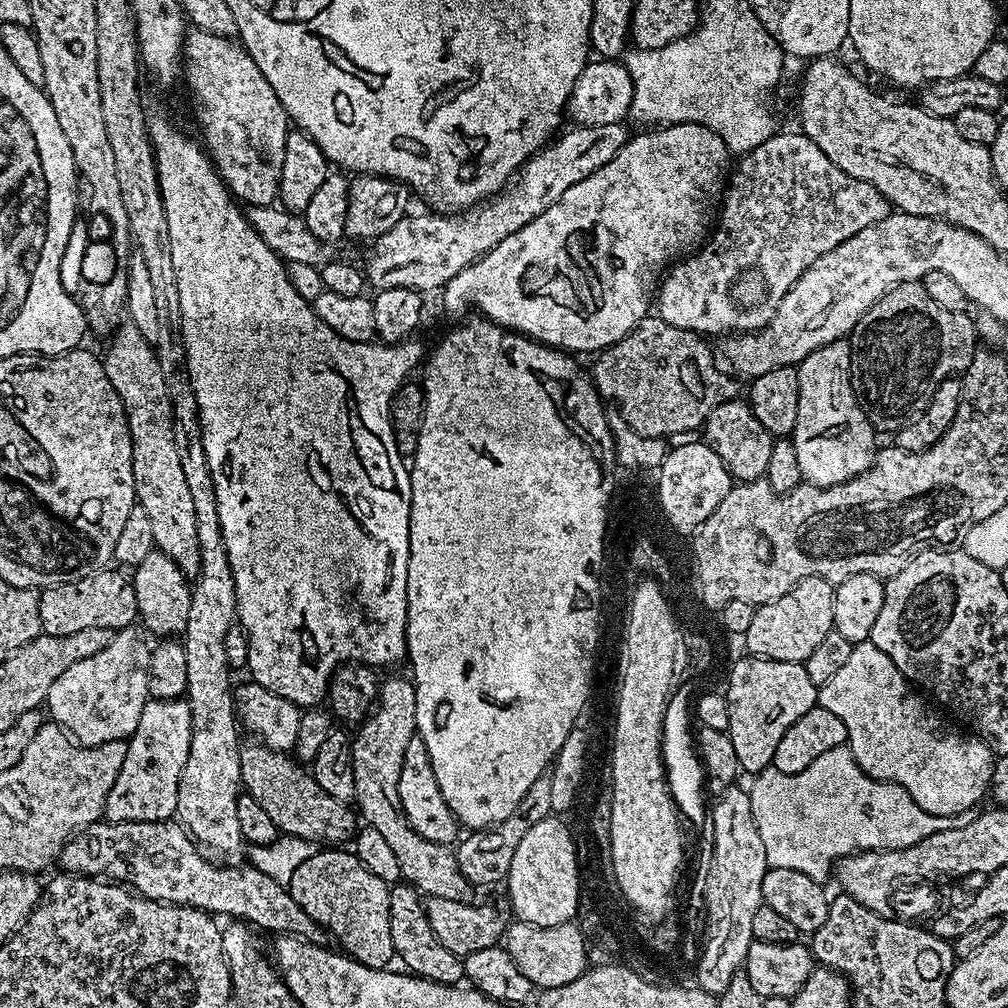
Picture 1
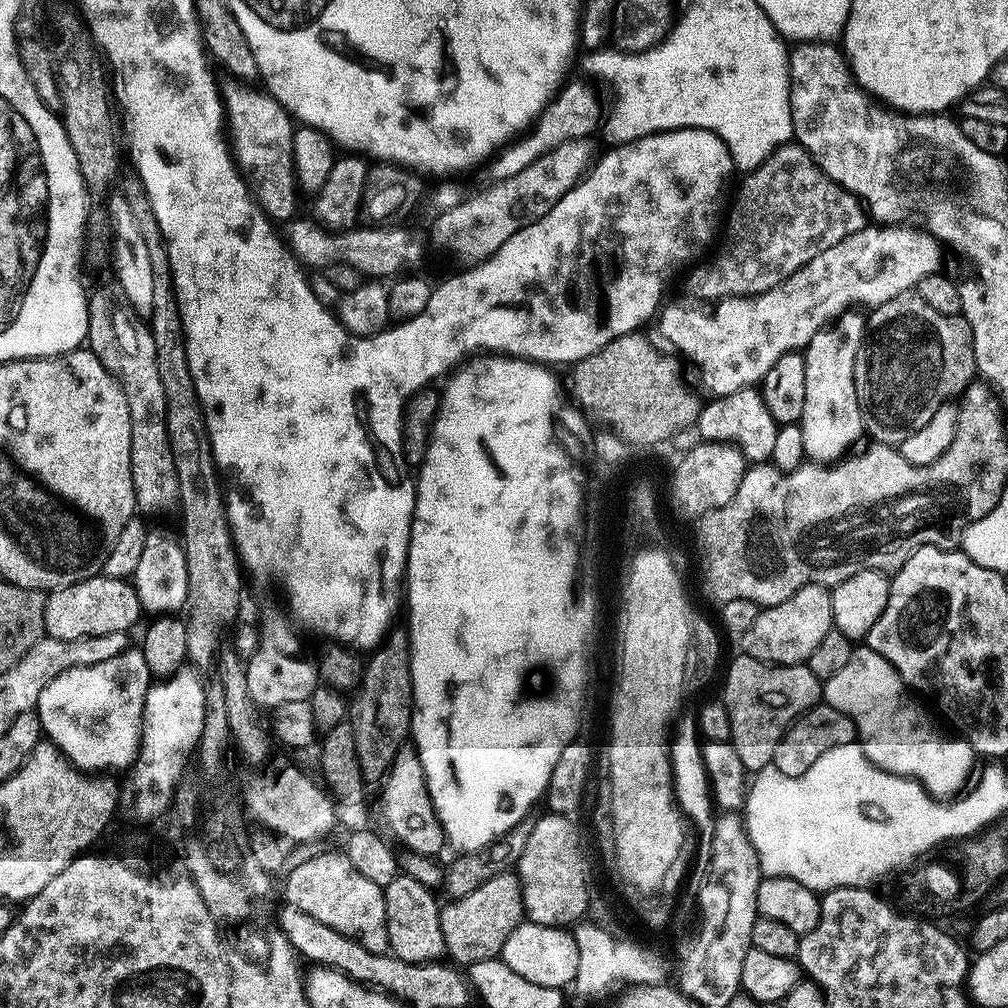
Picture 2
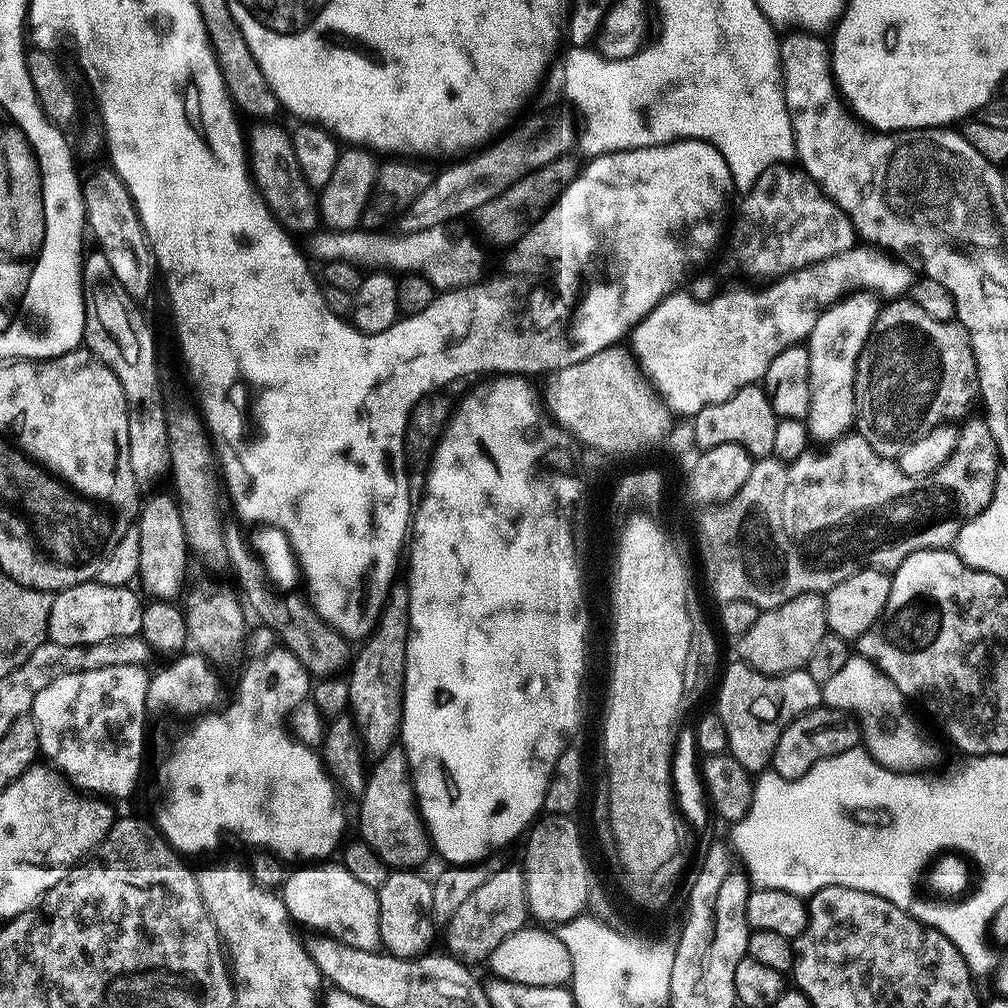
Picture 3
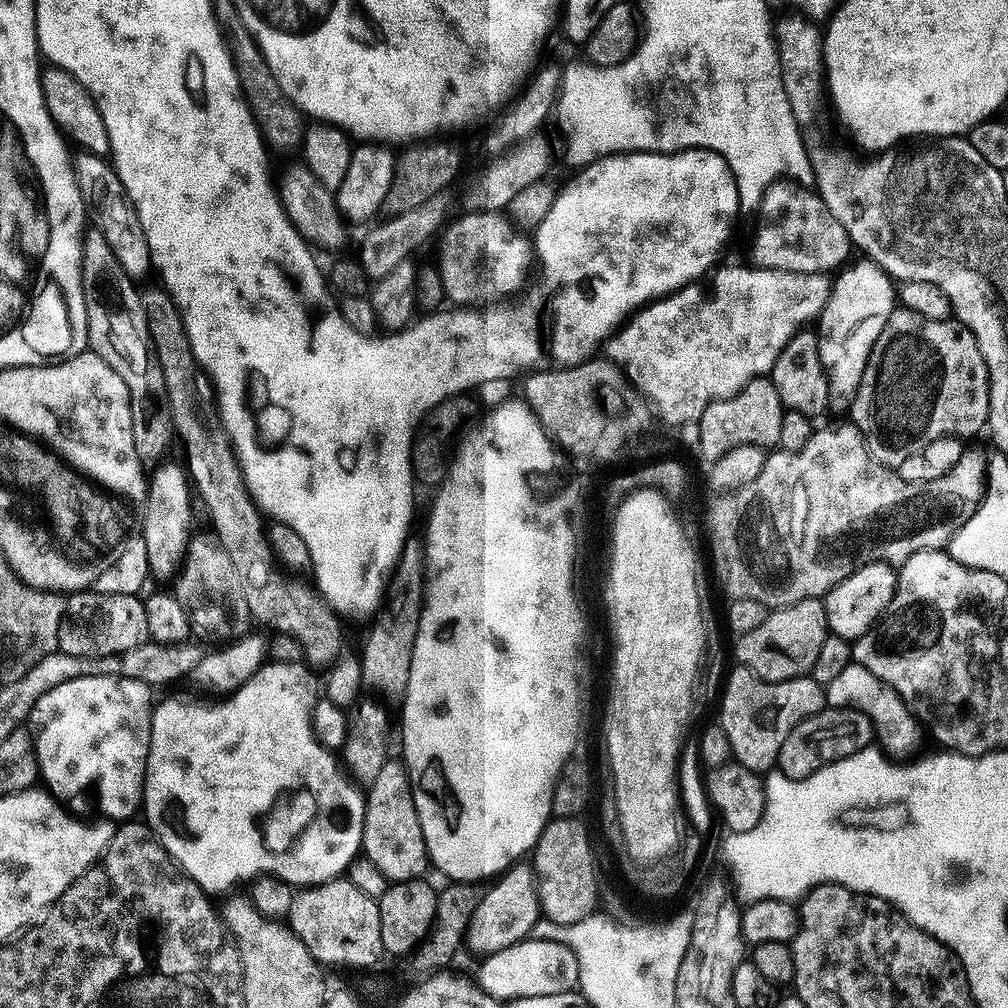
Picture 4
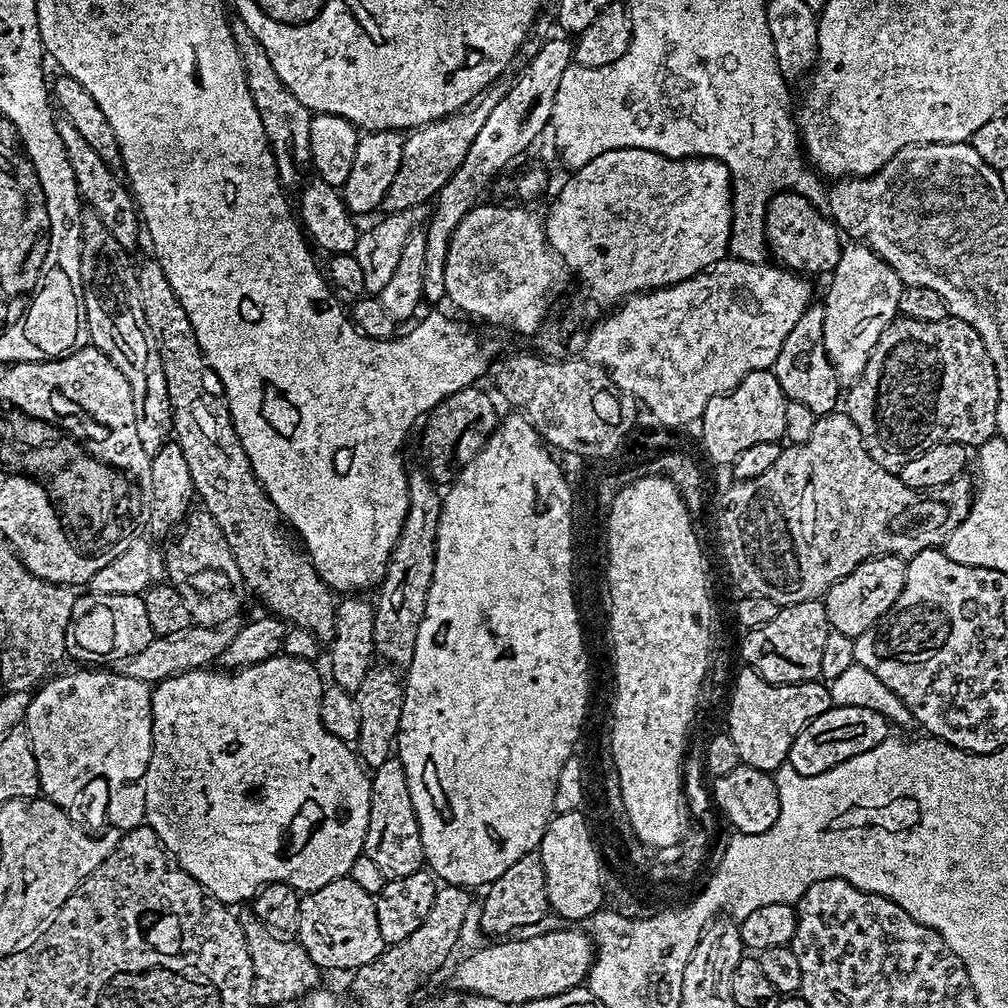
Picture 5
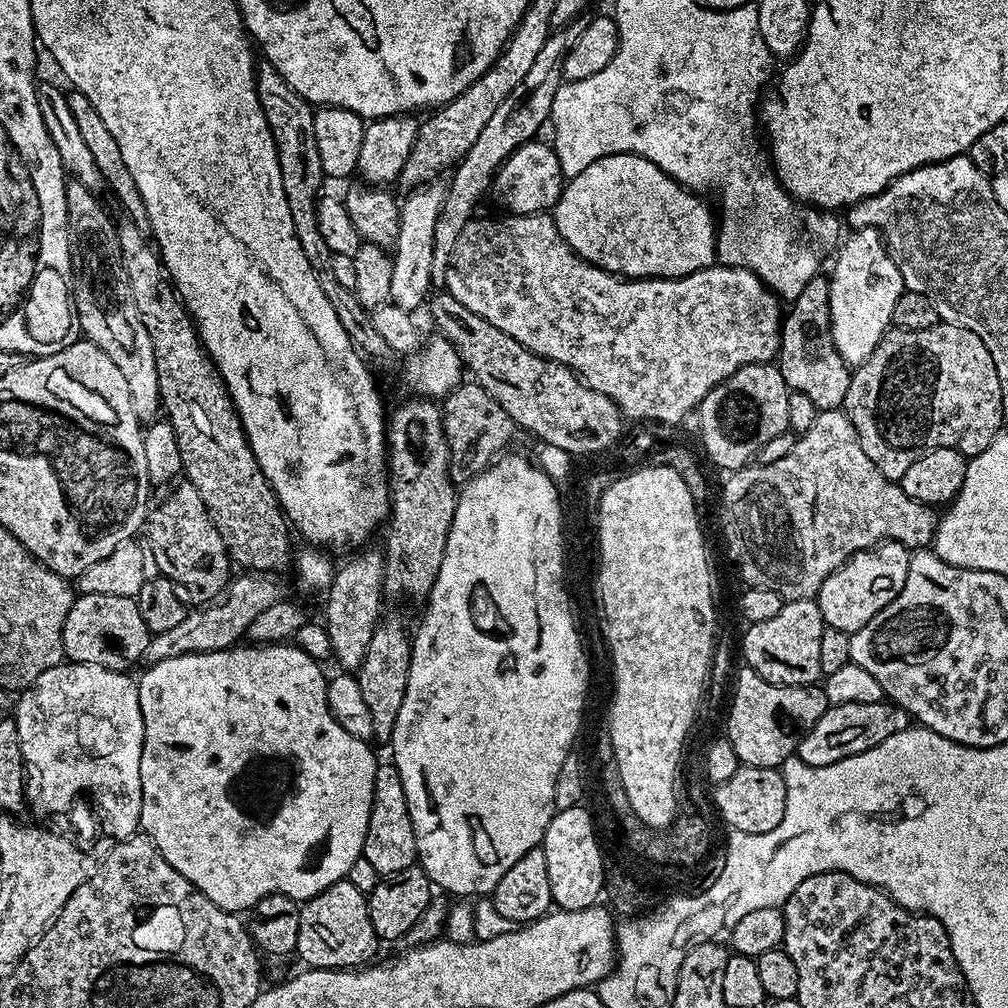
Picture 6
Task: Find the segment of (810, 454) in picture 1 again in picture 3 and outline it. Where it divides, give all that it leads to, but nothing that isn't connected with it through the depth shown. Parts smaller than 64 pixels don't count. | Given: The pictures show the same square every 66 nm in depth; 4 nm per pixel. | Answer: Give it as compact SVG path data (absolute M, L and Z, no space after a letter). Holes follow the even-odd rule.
M861 290L849 294L821 314L808 336L806 347L810 358L810 410L806 423L808 435L813 441L835 442L855 425L856 363L872 333L881 307L881 301L871 293Z

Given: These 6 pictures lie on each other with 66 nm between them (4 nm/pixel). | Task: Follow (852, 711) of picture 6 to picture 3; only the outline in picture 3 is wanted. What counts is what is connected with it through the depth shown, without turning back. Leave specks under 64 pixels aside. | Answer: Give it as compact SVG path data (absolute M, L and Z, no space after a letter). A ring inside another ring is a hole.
M827 706L812 708L790 722L786 730L782 730L782 738L778 738L778 746L774 746L770 768L782 778L797 780L805 776L818 762L857 747L861 740L860 726L852 713Z

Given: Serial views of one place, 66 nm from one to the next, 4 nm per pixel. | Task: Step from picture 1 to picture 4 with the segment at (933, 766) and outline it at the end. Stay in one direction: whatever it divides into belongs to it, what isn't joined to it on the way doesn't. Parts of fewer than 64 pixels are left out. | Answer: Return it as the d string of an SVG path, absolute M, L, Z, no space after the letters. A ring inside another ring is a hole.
M855 662L848 664L846 670L842 670L838 678L834 678L834 682L826 685L826 700L833 708L854 708L857 712L866 714L866 718L872 723L872 730L879 747L889 757L911 757L913 755L911 752L920 744L921 725L912 709L891 686L882 682L860 664Z

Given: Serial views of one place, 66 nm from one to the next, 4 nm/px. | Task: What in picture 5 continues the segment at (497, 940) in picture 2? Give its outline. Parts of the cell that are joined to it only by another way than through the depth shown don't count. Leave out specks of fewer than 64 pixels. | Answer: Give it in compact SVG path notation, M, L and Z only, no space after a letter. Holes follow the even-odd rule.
M529 854L518 858L506 874L502 874L494 883L487 885L484 905L480 908L480 928L489 932L492 938L504 938L516 934L519 928L532 930L536 923L543 918L544 912L549 911L548 895L546 894L546 878L542 870L539 855Z

